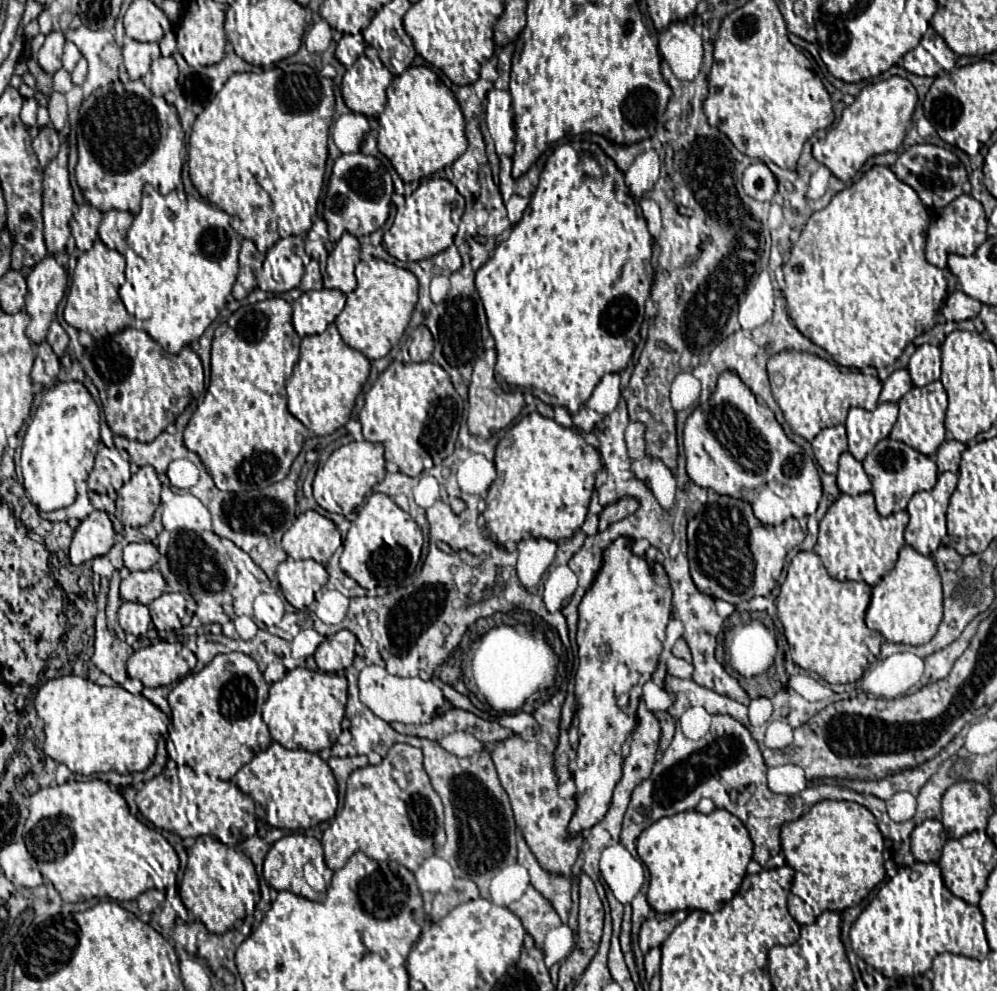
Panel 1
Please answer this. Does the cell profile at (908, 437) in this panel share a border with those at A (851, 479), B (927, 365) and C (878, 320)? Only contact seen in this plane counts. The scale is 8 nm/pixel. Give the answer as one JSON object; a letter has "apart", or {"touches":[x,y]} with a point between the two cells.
{"A":"apart","B":{"touches":[926,384]},"C":"apart"}

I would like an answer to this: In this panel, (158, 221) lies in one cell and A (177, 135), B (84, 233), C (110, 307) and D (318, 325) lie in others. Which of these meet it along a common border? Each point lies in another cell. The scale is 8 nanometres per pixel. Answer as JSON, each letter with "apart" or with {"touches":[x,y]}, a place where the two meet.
{"A":{"touches":[156,189]},"B":"apart","C":{"touches":[119,295]},"D":"apart"}

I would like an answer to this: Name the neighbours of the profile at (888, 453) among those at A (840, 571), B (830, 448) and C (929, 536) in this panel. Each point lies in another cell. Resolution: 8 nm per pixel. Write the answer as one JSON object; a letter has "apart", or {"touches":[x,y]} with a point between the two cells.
{"A":{"touches":[875,504]},"B":"apart","C":{"touches":[922,490]}}

